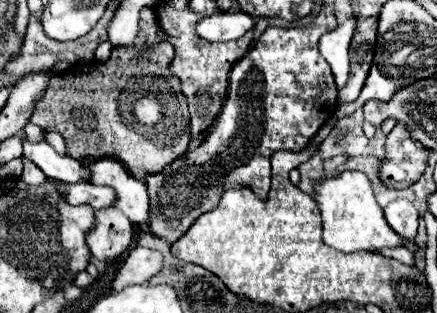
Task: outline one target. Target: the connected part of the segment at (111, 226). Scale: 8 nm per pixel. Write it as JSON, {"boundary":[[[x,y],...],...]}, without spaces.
{"boundary":[[[118,208],[96,212],[96,226],[88,232],[88,248],[98,260],[118,258],[132,242],[132,222]]]}

